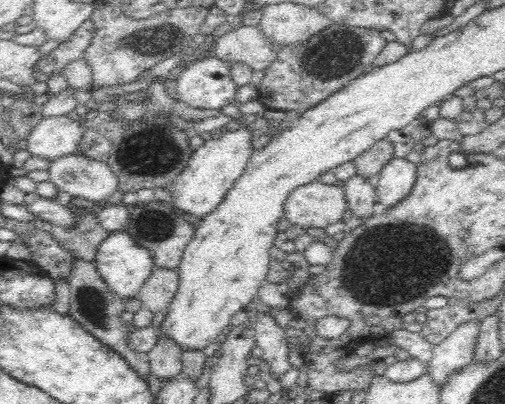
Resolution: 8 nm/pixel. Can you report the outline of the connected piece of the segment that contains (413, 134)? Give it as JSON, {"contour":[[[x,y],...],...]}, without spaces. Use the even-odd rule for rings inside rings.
{"contour":[[[421,113],[408,126],[389,132],[387,139],[392,141],[392,144],[395,144],[394,156],[396,158],[404,158],[414,151],[414,148],[422,140],[432,135],[434,135],[434,127],[430,127],[430,121]]]}

